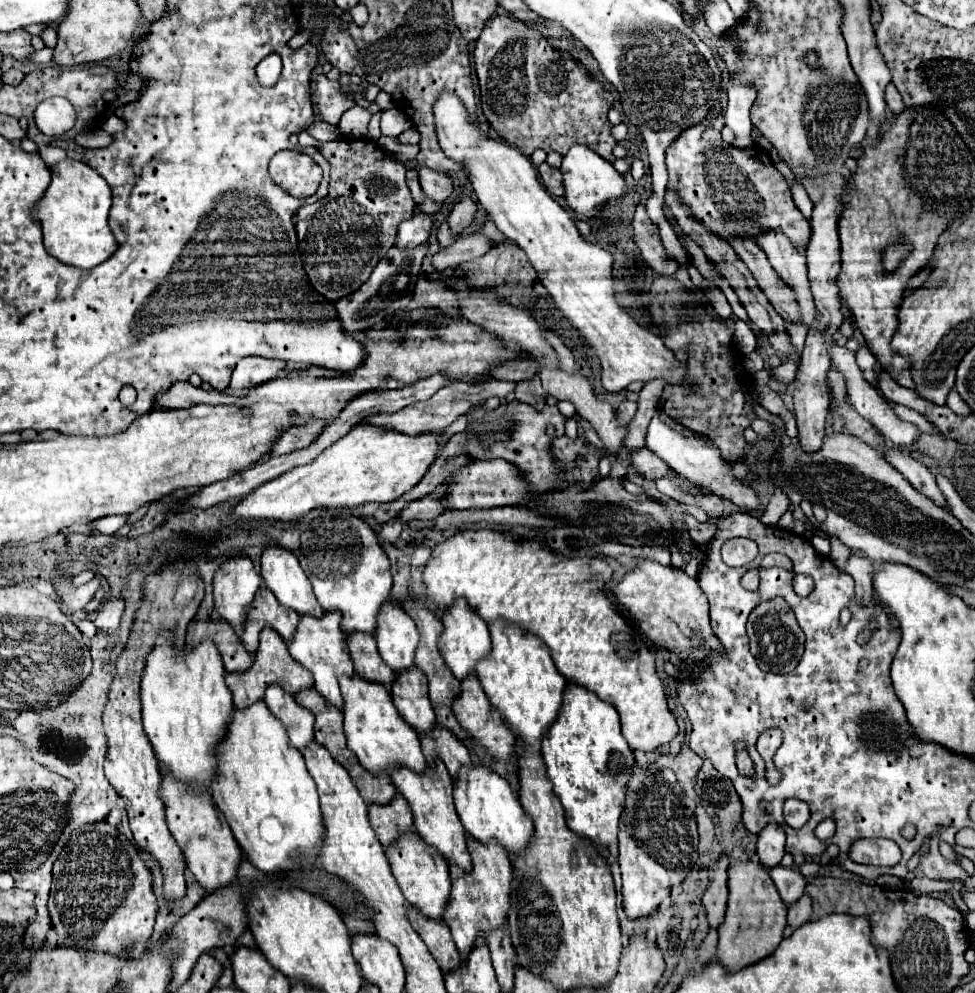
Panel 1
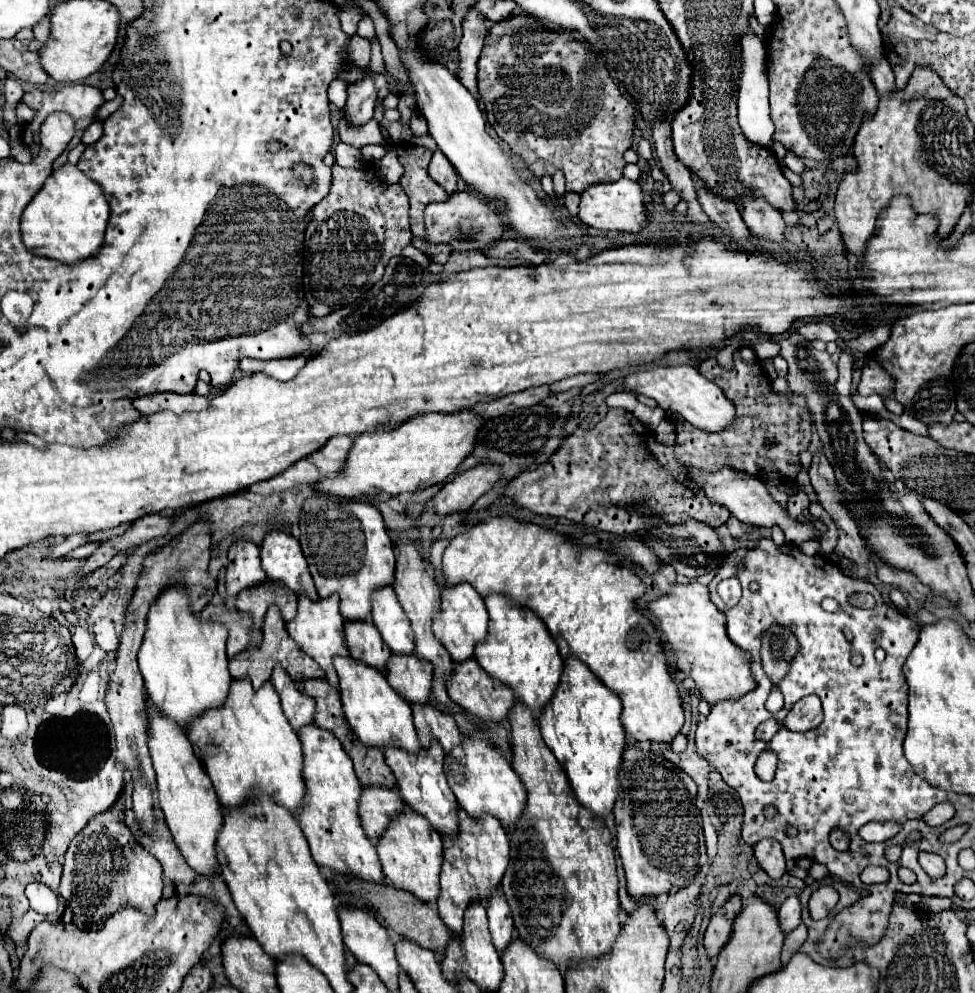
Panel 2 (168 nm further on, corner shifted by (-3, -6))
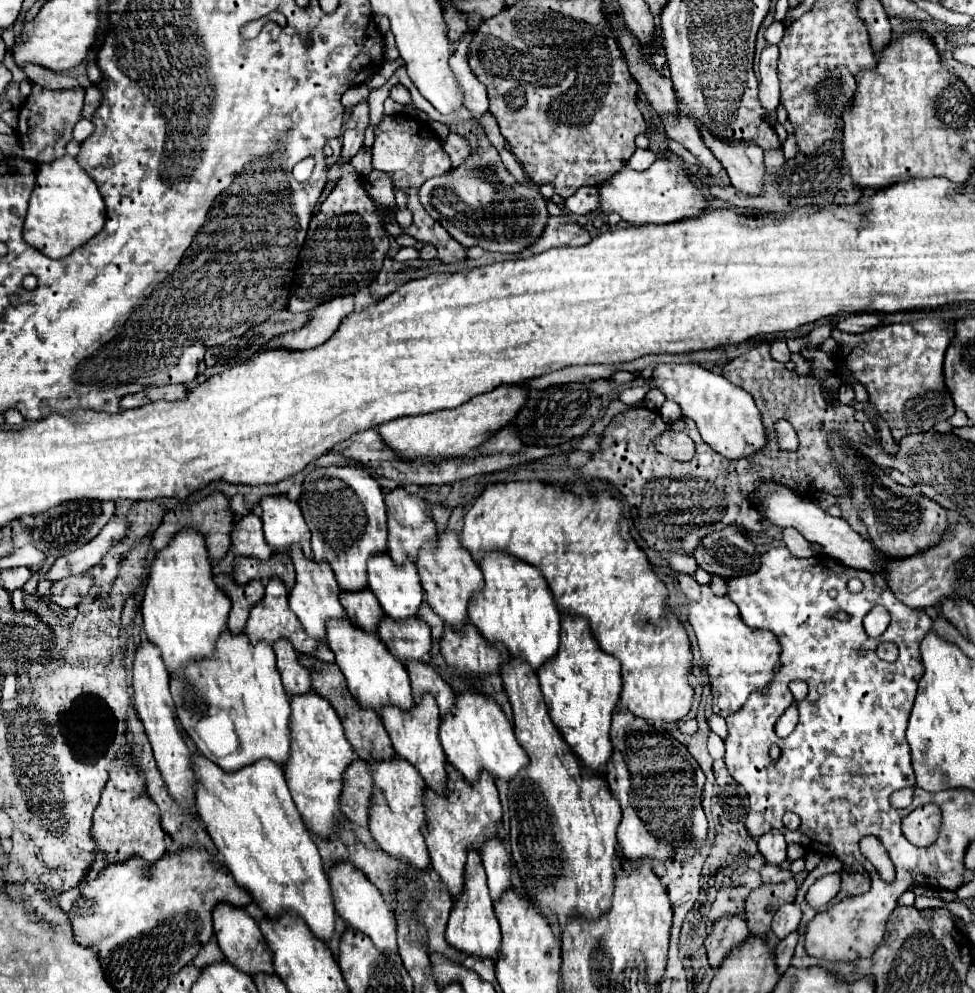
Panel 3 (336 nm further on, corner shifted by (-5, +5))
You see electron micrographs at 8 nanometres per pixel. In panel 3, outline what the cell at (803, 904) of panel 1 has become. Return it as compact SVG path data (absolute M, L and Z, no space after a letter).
M797 931L791 933L791 935L787 935L783 941L779 941L779 945L775 949L775 963L777 963L779 975L783 975L789 969L795 945L797 945Z

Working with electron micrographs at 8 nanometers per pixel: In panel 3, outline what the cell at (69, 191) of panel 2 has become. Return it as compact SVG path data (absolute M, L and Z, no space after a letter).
M63 155L53 163L37 167L37 181L25 217L23 237L29 245L51 259L63 259L85 245L105 225L105 203L95 181L81 169L75 157Z

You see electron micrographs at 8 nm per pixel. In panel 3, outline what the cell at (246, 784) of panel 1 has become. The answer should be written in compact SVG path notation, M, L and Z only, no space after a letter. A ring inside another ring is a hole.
M225 629L223 637L219 637L219 645L215 645L215 657L211 657L211 661L195 661L195 665L187 665L183 673L175 673L175 677L169 677L169 685L181 727L195 741L197 749L221 769L237 771L263 757L275 761L277 765L285 765L291 741L291 709L287 693L281 687L281 677L275 667L275 653L271 645L267 645L265 641L259 641L259 645L251 645L245 633L239 633L239 637L235 637ZM219 711L227 711L231 715L237 733L237 749L225 757L213 755L195 731L195 725L201 717Z

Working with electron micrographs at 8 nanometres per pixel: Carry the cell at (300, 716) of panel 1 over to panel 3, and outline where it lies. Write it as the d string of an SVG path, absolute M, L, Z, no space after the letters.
M281 639L281 641L275 641L273 649L277 655L277 669L281 673L281 681L283 681L285 691L289 695L307 693L311 689L311 679L309 679L311 675L309 675L307 667L299 665L293 645L287 639Z

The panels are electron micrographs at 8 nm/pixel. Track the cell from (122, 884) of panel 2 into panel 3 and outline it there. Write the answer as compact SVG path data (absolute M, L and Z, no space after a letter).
M127 743L115 753L115 759L109 765L109 781L103 789L99 807L95 809L95 823L93 823L93 839L97 841L99 849L107 853L107 863L123 863L133 855L145 859L147 865L159 861L165 855L165 831L161 827L159 807L147 795L145 775L133 763L131 745Z

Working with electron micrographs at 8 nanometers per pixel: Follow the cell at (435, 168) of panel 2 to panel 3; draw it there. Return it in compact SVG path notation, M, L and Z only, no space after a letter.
M451 133L451 135L443 141L443 149L445 149L447 155L451 157L453 167L459 165L459 163L463 163L465 157L471 153L471 145L469 145L469 141L467 141L465 137L457 135L457 133Z

